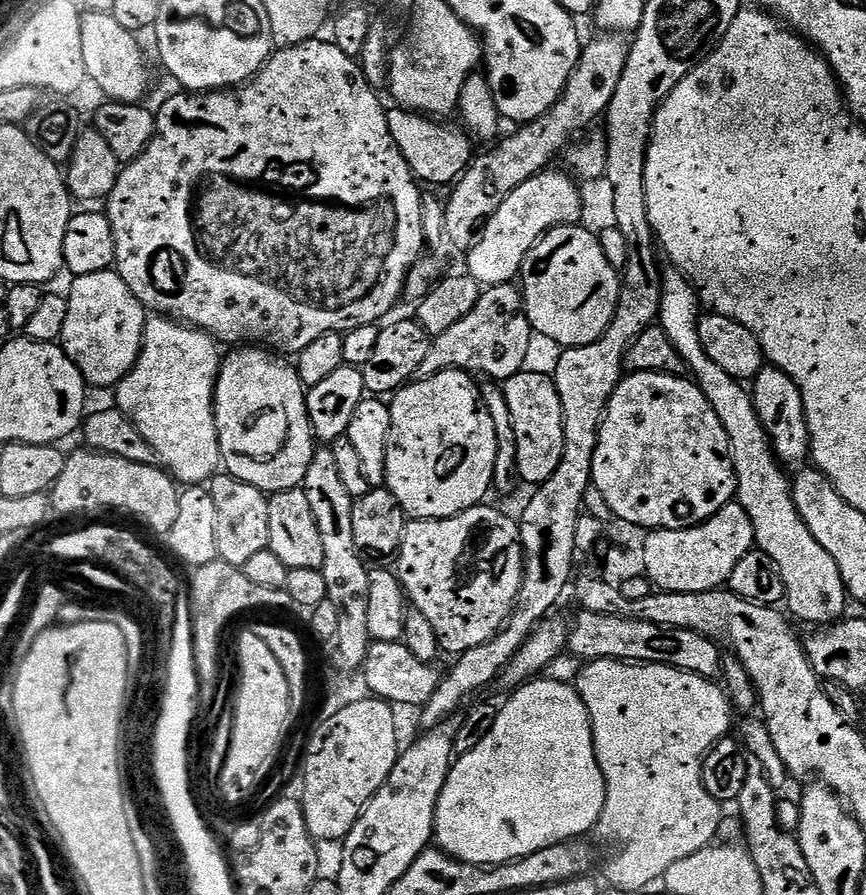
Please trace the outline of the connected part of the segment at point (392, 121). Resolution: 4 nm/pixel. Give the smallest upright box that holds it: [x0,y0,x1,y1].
[388,106,474,185]

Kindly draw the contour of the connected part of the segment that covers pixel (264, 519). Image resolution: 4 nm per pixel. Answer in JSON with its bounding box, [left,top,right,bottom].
[210,474,270,569]

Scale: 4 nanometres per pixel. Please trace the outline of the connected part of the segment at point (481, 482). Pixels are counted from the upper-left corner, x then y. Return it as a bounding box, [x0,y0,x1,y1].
[384,370,498,520]

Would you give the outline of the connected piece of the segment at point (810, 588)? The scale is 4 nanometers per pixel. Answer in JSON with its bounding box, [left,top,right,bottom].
[658,266,850,626]

